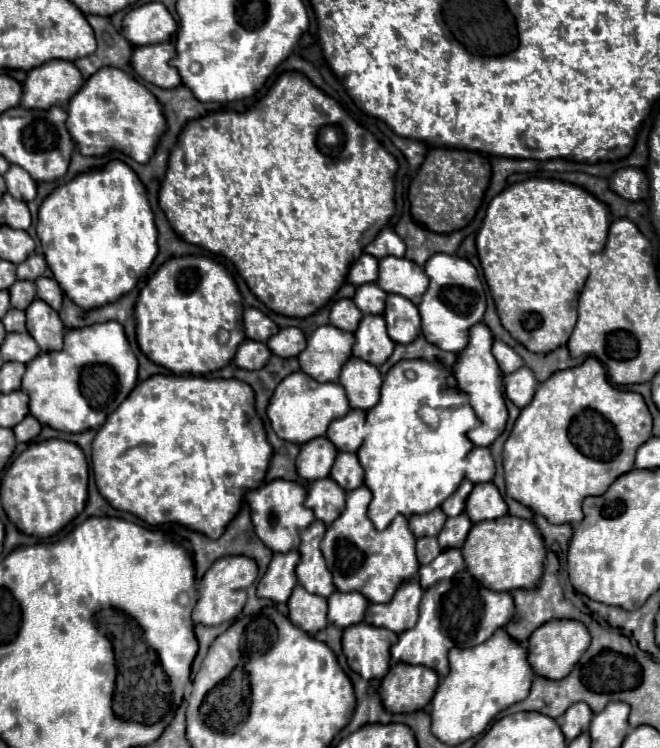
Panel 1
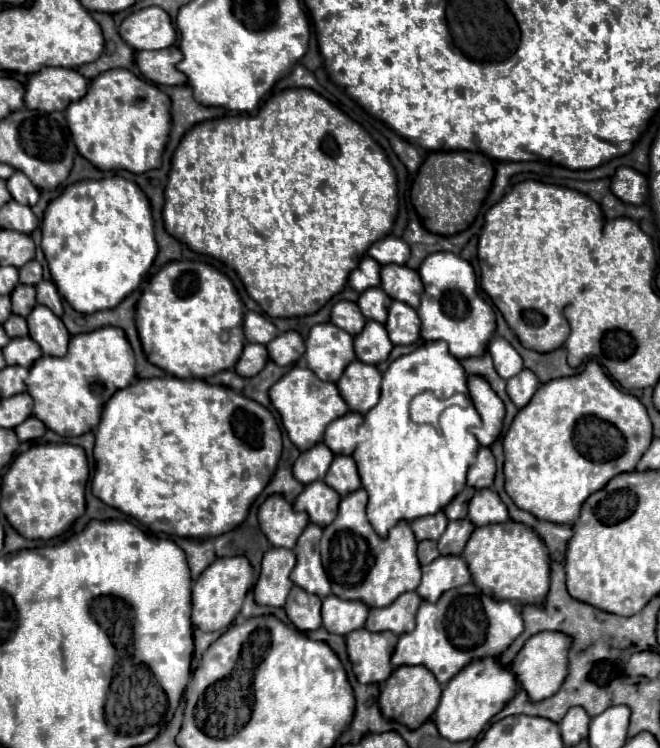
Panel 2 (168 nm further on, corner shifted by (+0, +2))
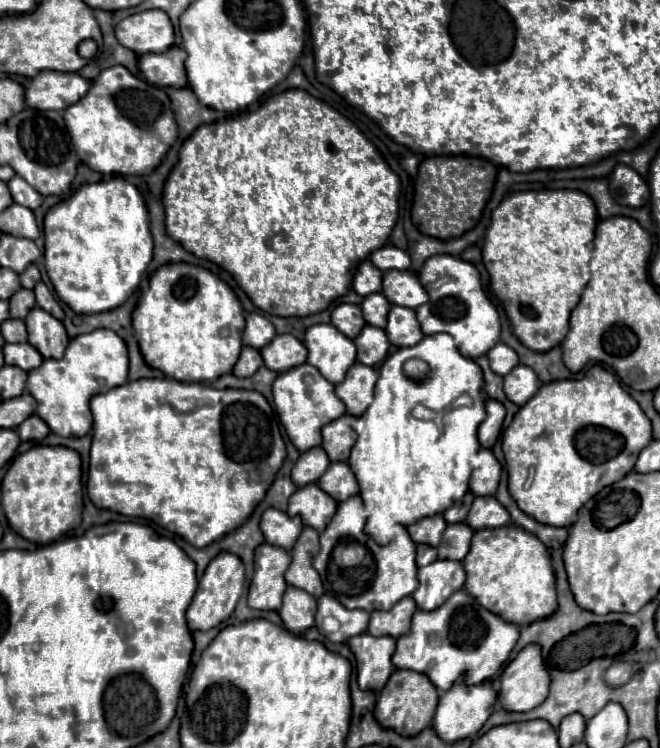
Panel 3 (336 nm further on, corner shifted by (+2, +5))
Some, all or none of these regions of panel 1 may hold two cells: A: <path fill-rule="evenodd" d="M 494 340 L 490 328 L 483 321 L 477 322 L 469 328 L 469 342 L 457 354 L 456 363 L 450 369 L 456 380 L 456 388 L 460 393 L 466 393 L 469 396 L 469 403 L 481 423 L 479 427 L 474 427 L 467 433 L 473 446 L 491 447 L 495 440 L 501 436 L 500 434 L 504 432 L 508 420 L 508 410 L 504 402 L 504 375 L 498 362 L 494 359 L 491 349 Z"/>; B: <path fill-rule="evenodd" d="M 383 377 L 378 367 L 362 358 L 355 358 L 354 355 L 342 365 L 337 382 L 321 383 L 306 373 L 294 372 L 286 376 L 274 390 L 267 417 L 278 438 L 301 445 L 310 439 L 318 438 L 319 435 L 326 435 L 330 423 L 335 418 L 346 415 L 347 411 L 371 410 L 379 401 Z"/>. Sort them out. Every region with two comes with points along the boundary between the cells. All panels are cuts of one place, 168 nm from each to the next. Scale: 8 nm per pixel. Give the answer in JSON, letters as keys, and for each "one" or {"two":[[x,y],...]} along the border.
{"A":"one","B":{"two":[[338,380],[345,391],[350,409]]}}

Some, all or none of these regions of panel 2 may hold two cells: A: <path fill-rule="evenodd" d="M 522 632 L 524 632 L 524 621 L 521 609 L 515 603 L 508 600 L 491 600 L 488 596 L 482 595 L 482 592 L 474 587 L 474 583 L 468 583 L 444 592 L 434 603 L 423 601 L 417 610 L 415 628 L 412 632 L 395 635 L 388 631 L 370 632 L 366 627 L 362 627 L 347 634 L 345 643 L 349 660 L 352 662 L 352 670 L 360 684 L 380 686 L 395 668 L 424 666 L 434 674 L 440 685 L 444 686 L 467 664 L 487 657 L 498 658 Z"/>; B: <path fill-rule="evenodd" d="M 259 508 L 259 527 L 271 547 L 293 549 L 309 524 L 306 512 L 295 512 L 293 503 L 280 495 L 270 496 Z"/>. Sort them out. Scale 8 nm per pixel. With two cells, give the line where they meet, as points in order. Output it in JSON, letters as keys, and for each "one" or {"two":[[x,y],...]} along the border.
{"A":{"two":[[399,635],[390,656],[393,668]]},"B":"one"}

